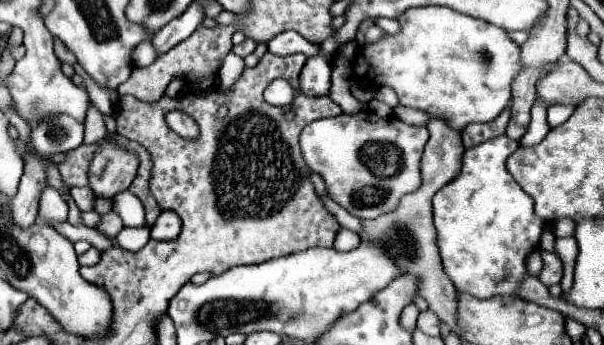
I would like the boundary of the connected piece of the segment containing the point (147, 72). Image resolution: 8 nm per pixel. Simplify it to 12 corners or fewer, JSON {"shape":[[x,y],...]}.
{"shape":[[236,25],[196,29],[148,67],[120,95],[158,101],[174,77],[216,73]]}

